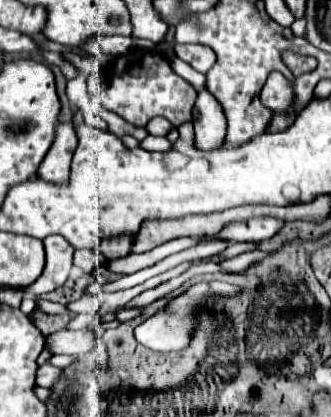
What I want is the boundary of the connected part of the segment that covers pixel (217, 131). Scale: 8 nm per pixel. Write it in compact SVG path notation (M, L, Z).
M205 88L197 94L197 102L193 110L193 126L195 126L197 148L211 150L223 144L227 134L227 118L223 108L217 104L215 96Z

